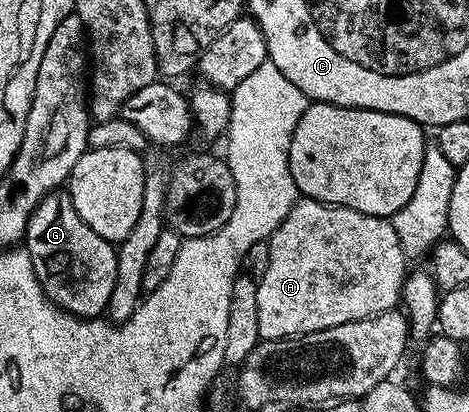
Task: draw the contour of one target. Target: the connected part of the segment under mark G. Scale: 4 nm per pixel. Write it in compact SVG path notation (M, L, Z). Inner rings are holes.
M65 188L53 189L48 195L40 199L40 203L32 211L26 224L24 238L26 254L32 259L32 267L36 271L36 279L42 284L47 299L53 301L65 313L77 317L98 319L106 313L106 304L112 295L112 283L116 283L116 259L118 258L115 246L104 240L76 211L69 192Z

